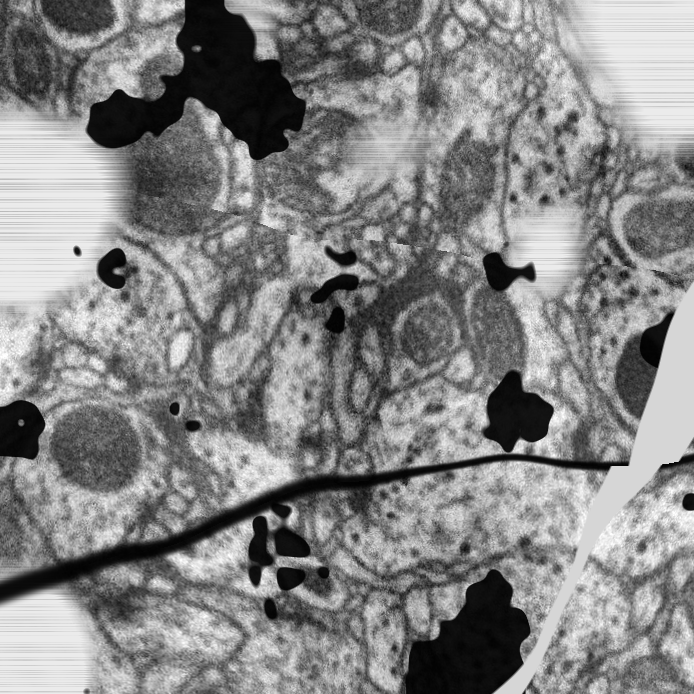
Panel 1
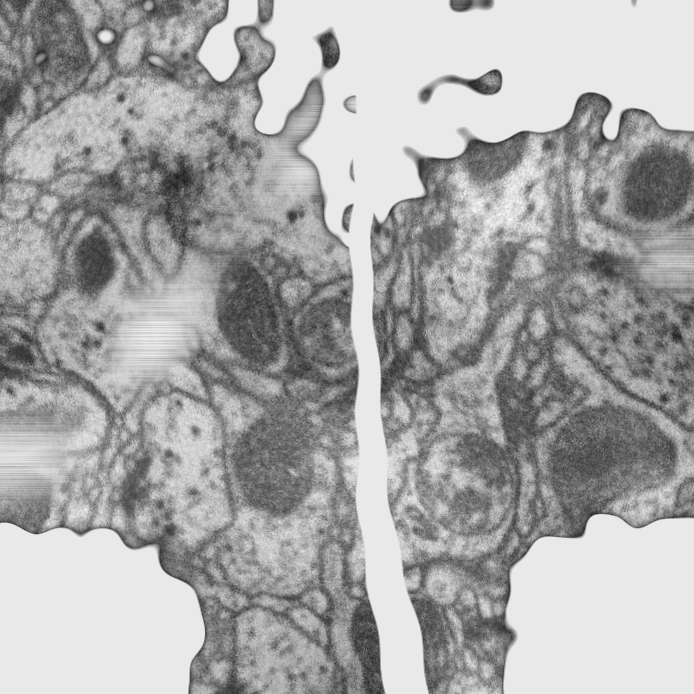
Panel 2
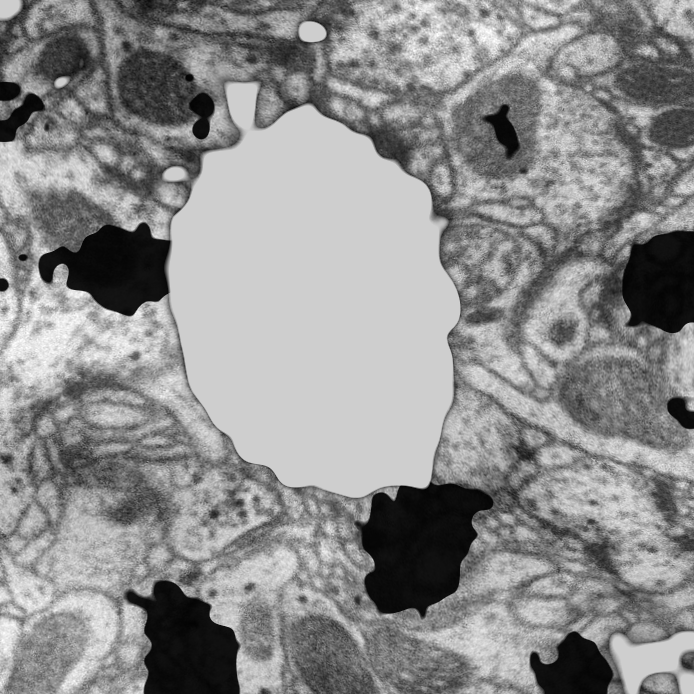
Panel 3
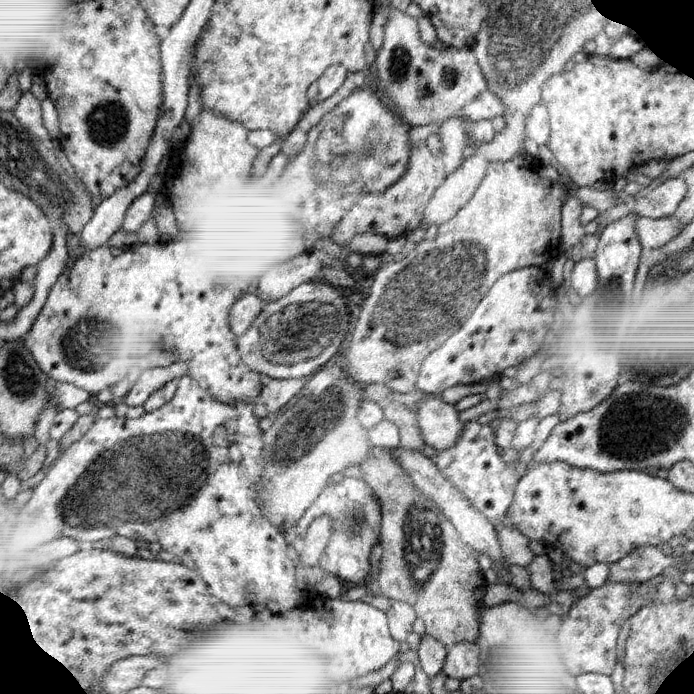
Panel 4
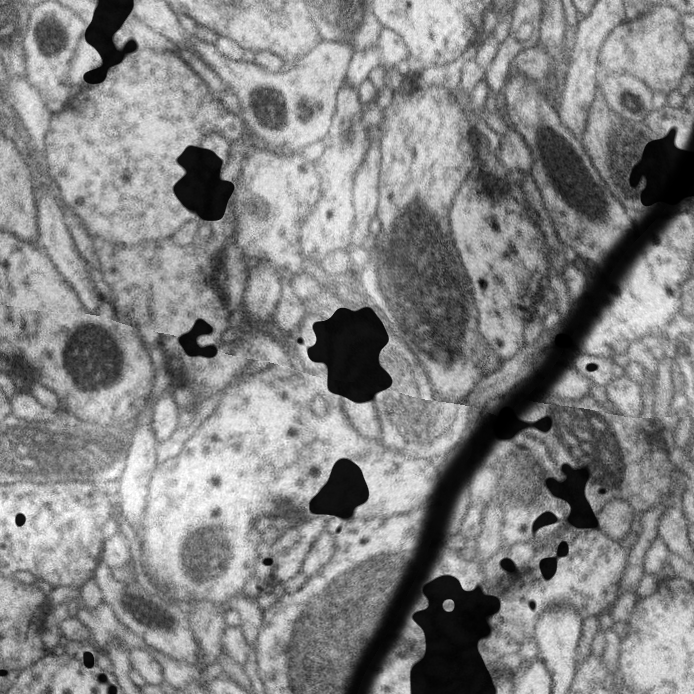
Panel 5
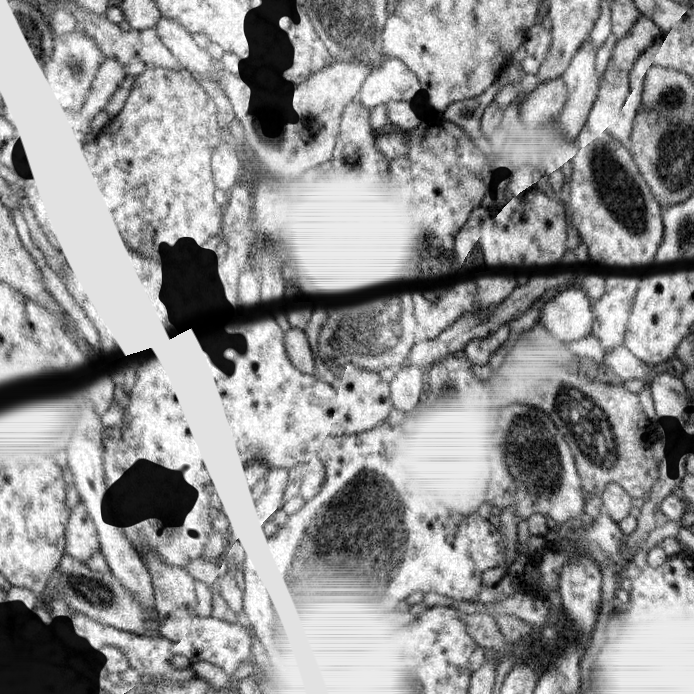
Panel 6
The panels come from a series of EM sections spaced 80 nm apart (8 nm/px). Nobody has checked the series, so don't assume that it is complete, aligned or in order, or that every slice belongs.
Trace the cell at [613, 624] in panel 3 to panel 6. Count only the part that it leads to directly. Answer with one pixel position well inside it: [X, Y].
[625, 15]

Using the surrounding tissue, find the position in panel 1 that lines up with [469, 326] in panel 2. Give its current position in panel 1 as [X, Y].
[295, 336]

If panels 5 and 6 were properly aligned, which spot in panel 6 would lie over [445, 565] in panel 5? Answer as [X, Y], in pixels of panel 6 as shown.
[484, 530]

